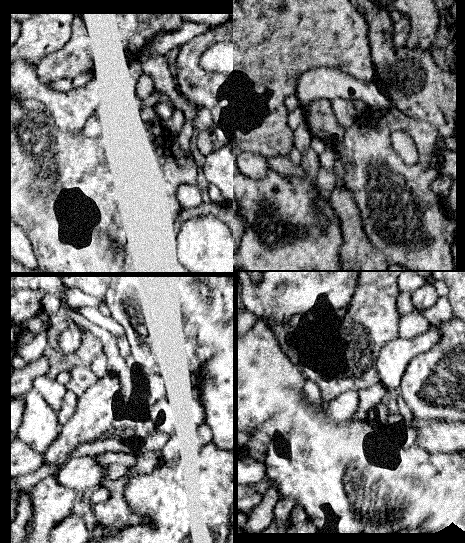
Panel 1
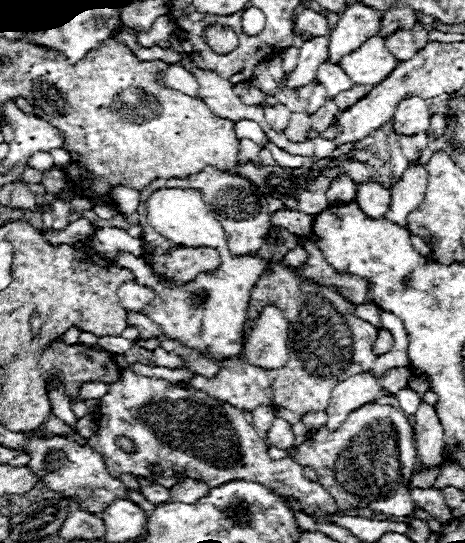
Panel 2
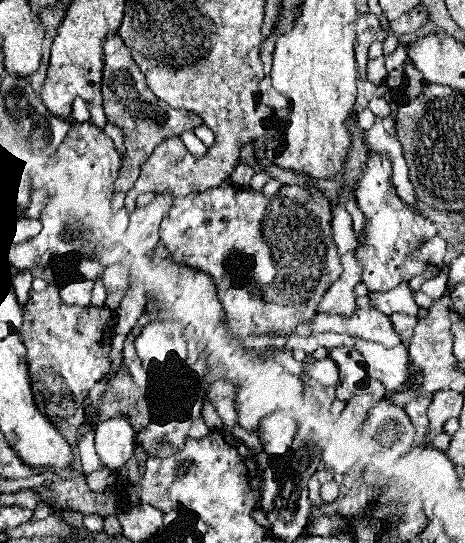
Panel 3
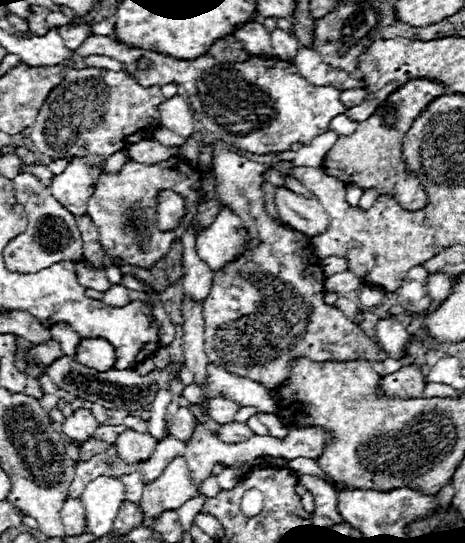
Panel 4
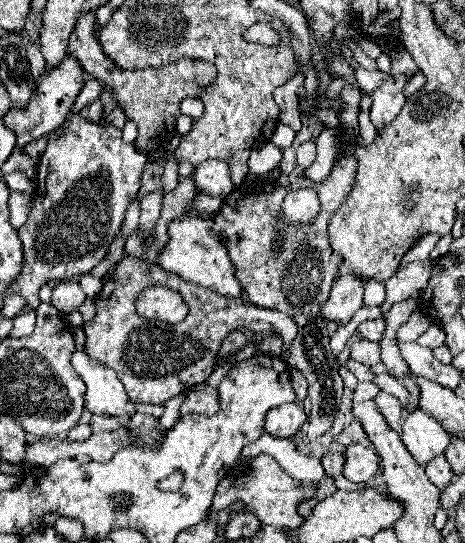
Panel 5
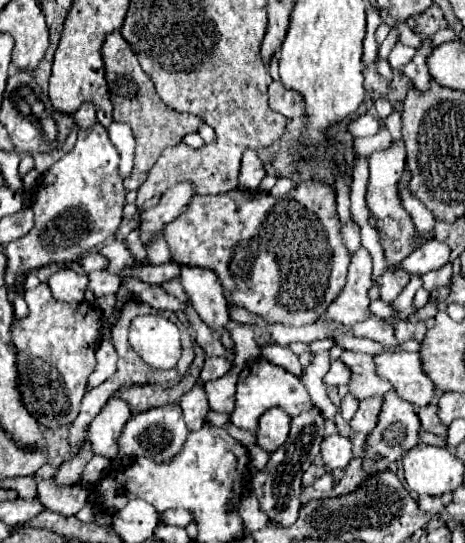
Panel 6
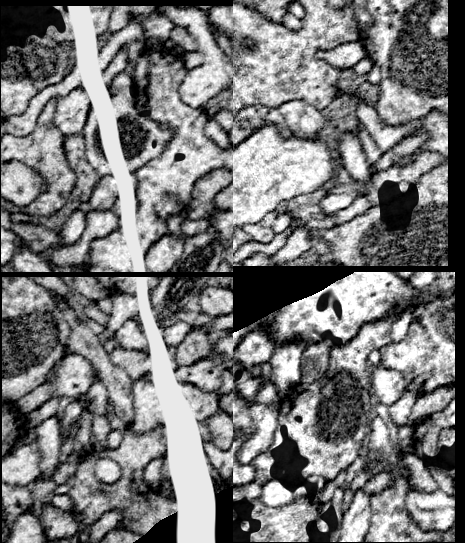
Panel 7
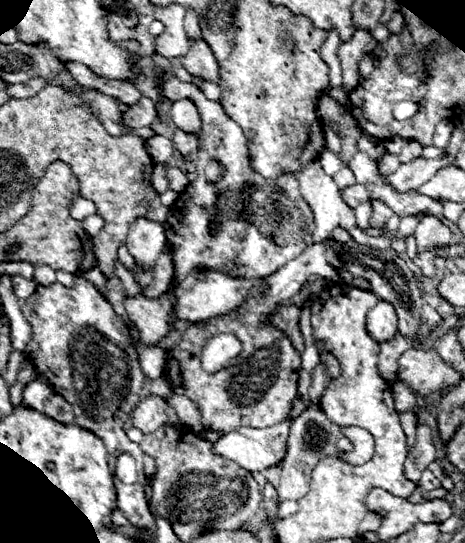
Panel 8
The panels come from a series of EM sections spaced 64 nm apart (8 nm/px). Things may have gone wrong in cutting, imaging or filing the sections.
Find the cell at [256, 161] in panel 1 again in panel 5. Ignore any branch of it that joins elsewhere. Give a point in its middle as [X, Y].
[213, 178]

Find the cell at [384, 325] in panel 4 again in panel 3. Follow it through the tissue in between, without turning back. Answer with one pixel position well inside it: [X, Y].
[365, 118]

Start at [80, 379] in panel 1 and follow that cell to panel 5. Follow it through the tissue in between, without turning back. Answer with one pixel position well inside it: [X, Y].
[364, 373]

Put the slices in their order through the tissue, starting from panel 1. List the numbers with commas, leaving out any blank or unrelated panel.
1, 2, 5, 8, 4, 7, 6, 3

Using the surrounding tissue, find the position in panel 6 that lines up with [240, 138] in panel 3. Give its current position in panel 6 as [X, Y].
[247, 143]

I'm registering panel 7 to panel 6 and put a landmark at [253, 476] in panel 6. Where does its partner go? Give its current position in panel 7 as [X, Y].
[202, 213]

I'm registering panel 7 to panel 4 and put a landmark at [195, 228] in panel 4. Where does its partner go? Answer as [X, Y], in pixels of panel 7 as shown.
[438, 487]

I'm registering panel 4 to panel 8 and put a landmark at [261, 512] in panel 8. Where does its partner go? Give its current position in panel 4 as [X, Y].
[27, 143]

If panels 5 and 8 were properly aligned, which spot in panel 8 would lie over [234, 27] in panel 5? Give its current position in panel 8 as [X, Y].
[38, 123]

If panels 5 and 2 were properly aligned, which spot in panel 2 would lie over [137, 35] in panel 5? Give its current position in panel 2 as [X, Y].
[8, 393]

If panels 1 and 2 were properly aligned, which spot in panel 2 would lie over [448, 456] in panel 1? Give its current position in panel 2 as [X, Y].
[445, 441]

